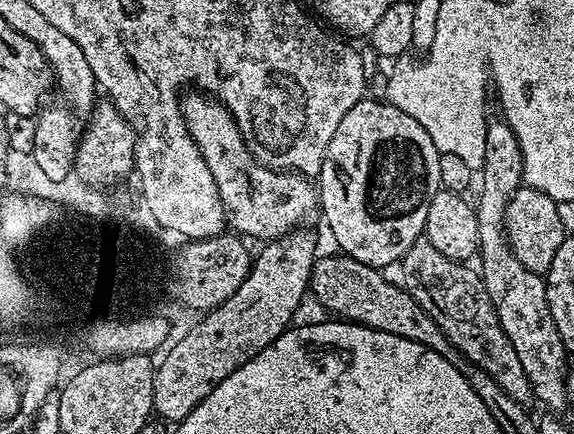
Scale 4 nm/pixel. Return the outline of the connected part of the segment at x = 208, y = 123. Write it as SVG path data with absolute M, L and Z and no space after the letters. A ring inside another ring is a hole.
M195 95L183 97L184 125L188 127L190 138L196 143L202 162L206 162L206 170L210 170L210 178L214 180L214 186L220 195L220 204L224 208L227 227L241 237L253 236L254 239L260 240L259 242L267 242L307 225L309 223L307 220L318 212L317 185L309 177L301 176L298 172L281 172L257 162L250 154L247 144L244 143L244 136L232 121L227 108L211 95Z

